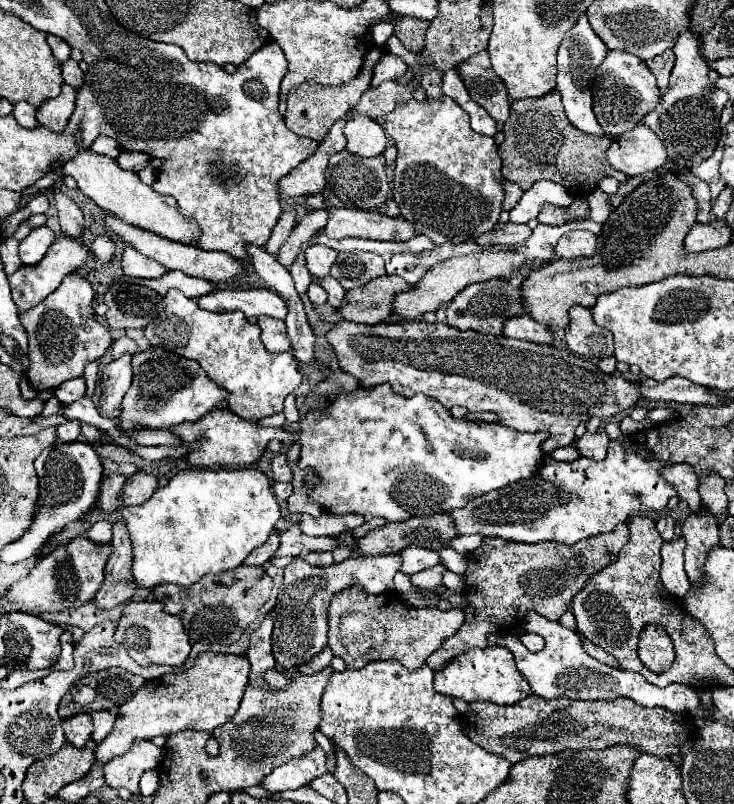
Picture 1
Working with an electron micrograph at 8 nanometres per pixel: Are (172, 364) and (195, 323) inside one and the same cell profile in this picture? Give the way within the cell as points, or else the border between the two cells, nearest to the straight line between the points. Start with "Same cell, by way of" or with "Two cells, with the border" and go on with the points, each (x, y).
Two cells, with the border (151, 346), (171, 351), (176, 353), (176, 355), (181, 355), (200, 363), (203, 370), (214, 383), (229, 391), (229, 397), (225, 404)

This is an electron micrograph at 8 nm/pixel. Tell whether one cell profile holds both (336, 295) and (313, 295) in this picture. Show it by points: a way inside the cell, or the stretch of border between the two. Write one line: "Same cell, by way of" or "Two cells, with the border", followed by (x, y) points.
Two cells, with the border (313, 282), (320, 285), (320, 287), (322, 287), (322, 289), (326, 291), (327, 302)

